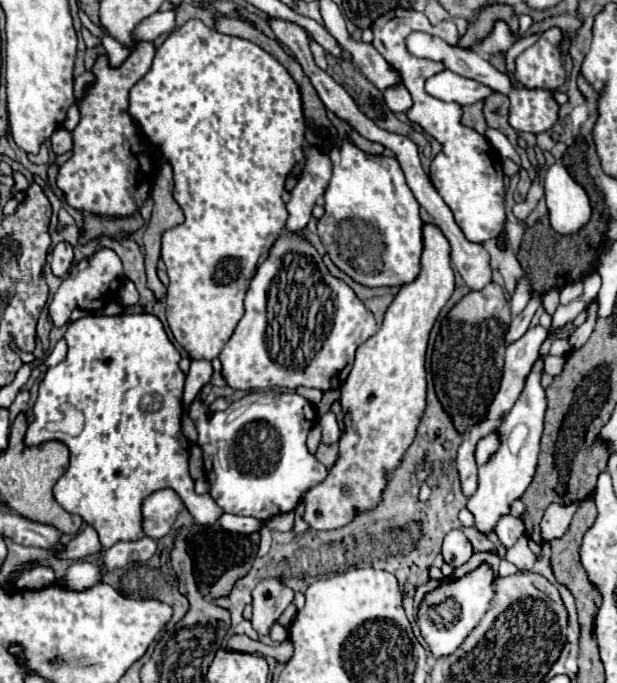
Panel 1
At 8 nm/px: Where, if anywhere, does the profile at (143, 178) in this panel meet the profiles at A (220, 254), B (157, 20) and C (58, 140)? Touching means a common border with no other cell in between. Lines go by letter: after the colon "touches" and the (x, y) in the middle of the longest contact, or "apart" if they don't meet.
A: touches (136, 83)
B: touches (142, 41)
C: touches (72, 140)

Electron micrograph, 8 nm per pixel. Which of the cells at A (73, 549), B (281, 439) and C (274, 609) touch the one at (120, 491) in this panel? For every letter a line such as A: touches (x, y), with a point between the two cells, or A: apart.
A: touches (97, 535)
B: touches (216, 502)
C: apart

